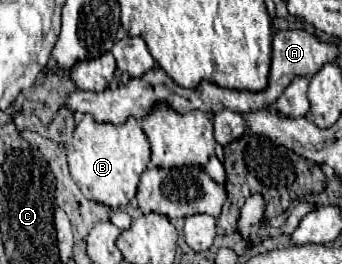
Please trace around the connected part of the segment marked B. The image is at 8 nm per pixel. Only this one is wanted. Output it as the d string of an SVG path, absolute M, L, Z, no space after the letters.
M85 114L75 128L71 142L67 144L69 172L79 190L91 202L103 204L113 210L127 206L135 198L139 176L149 166L149 158L149 140L135 118L129 118L125 124L115 126L99 124L89 114Z

